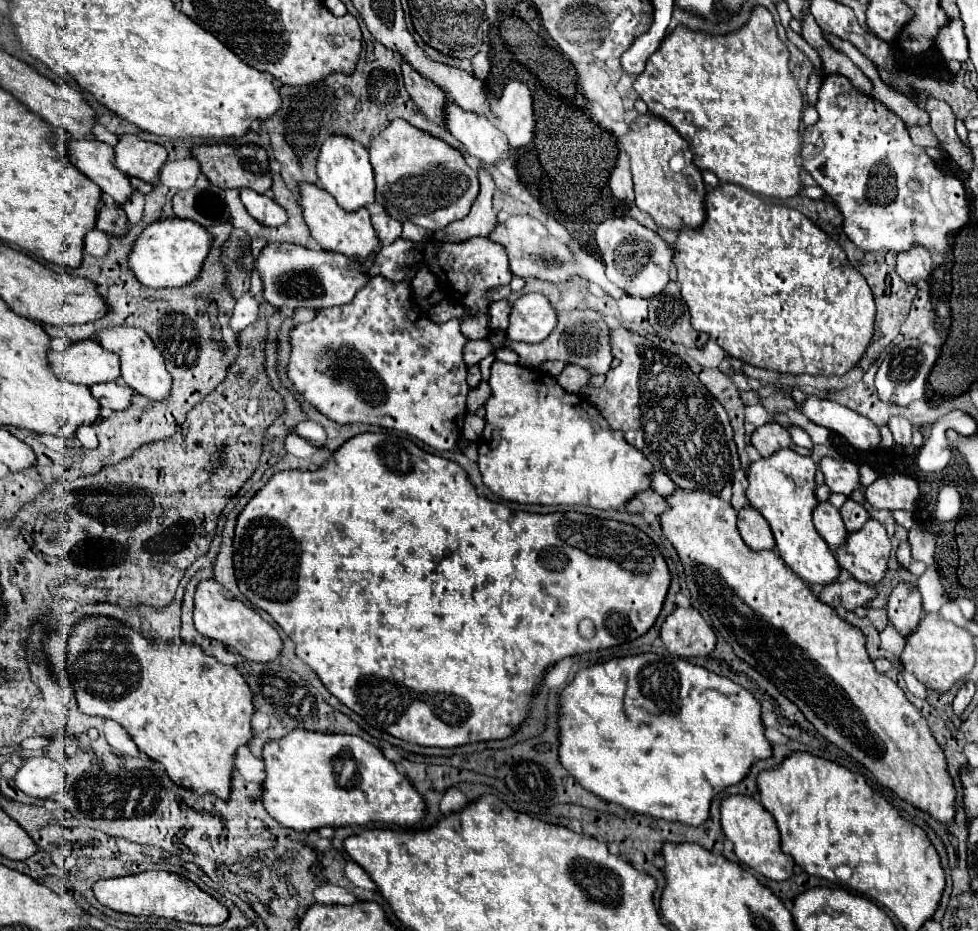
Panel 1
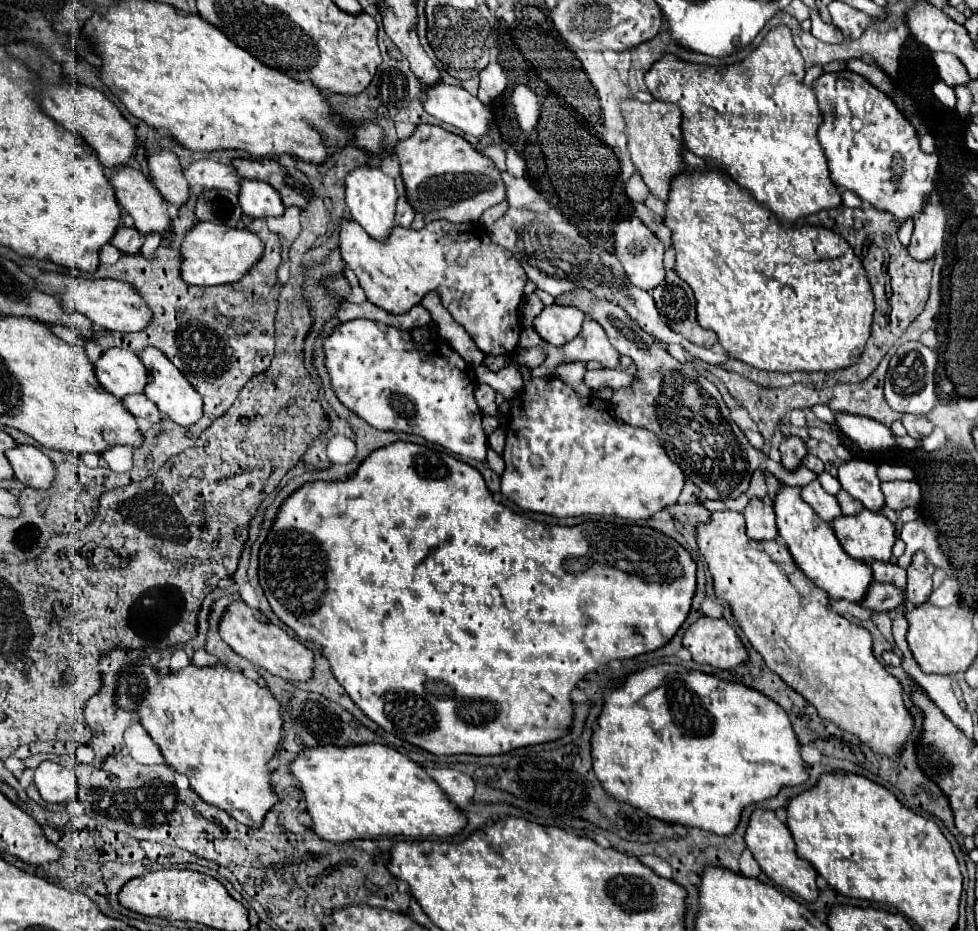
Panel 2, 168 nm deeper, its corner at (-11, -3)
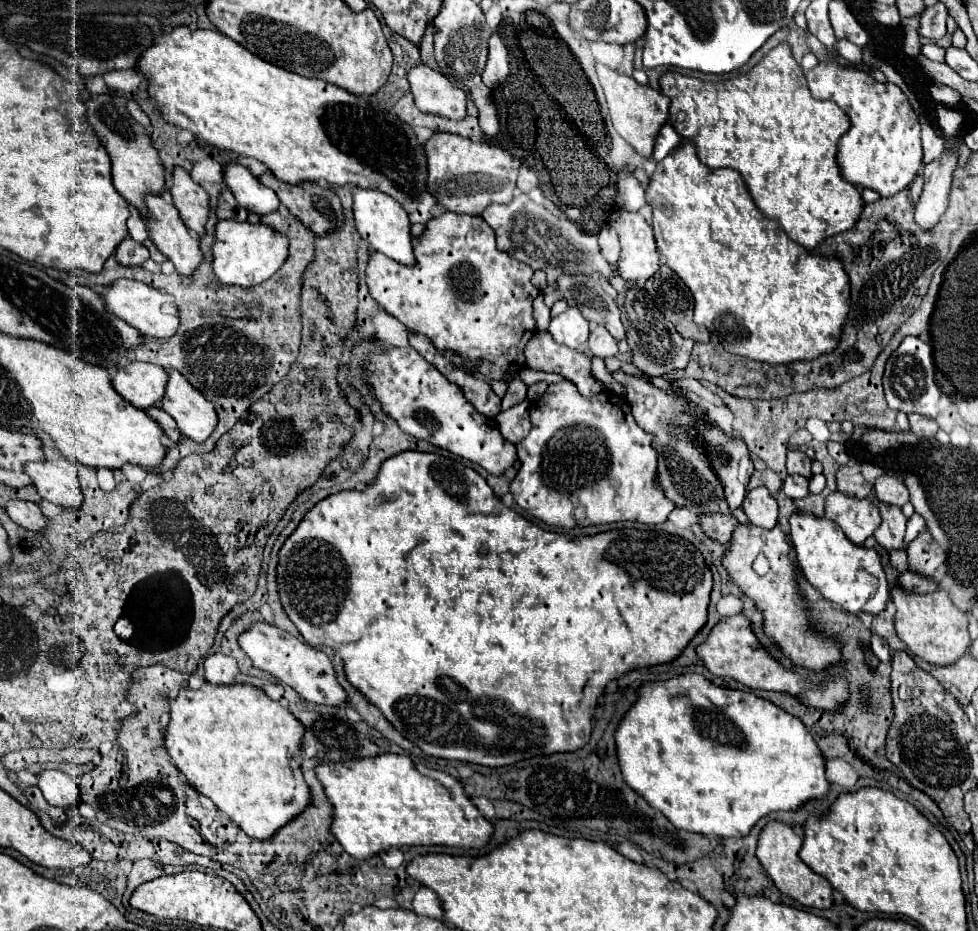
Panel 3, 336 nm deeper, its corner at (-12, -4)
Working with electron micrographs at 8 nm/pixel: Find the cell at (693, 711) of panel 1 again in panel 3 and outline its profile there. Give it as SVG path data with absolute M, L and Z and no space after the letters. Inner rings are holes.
M696 673L678 675L668 681L654 681L654 683L642 685L638 691L638 701L630 707L630 711L626 713L626 717L620 721L620 725L616 729L616 747L618 747L618 755L620 755L620 769L622 769L626 783L630 783L630 787L634 787L634 791L638 795L644 795L644 799L648 799L648 803L652 807L662 811L670 823L674 823L680 829L700 833L700 835L746 837L750 833L750 829L758 823L758 819L762 819L764 815L768 815L772 811L796 811L806 801L816 799L816 797L826 797L830 791L830 783L826 779L826 759L798 717L786 713L784 709L776 707L768 699L756 697L754 693L748 693L748 691L718 687L718 685L710 683L706 677L696 675Z

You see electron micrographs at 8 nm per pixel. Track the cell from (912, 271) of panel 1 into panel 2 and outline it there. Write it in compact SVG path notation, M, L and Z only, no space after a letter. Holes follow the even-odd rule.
M933 196L929 198L923 214L915 220L915 230L909 244L909 254L917 262L931 260L943 248L945 234L945 208Z

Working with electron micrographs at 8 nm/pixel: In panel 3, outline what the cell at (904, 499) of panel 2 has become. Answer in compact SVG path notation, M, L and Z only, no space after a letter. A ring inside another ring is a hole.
M882 475L874 481L874 495L882 501L882 503L888 503L888 505L898 505L902 507L910 495L908 495L908 489L904 483L900 483L898 479L890 477L890 475Z

